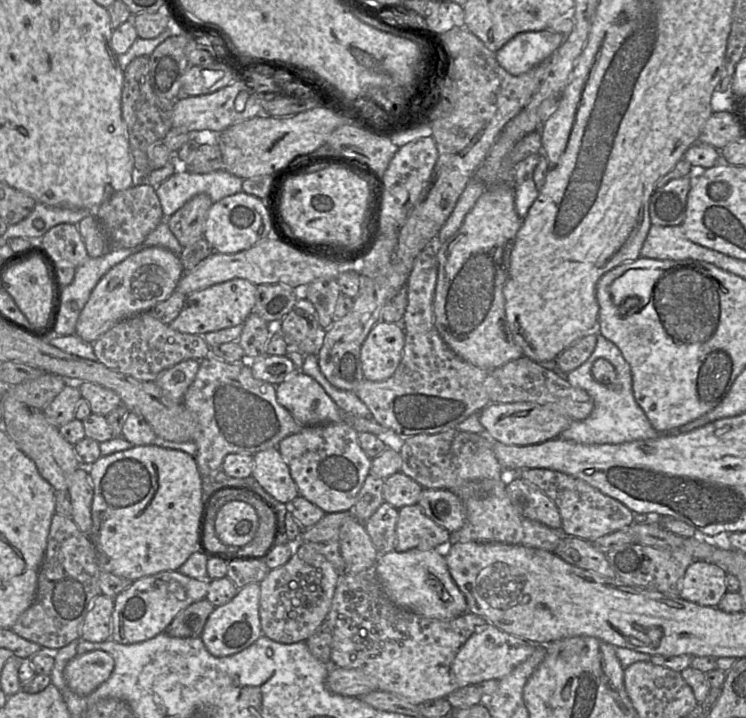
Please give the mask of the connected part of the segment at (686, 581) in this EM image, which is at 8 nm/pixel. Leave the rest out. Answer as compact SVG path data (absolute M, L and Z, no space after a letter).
M694 560L681 581L679 596L702 606L716 607L726 589L726 572L704 560Z

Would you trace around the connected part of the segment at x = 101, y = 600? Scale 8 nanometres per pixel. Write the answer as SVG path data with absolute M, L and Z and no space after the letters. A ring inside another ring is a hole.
M98 595L81 626L81 639L89 642L103 642L111 638L114 598Z

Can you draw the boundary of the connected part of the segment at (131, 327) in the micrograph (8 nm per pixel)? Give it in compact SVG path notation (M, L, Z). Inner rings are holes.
M146 311L124 319L102 334L94 343L93 350L97 361L107 368L129 375L140 381L154 381L164 370L188 359L203 360L208 357L210 347L203 335L188 334L173 330L169 325L162 323Z

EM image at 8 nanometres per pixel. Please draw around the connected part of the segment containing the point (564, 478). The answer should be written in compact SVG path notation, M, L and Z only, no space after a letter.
M544 468L522 469L518 471L518 477L536 485L555 503L561 515L561 529L568 536L594 542L633 523L633 512L630 509L583 480Z

